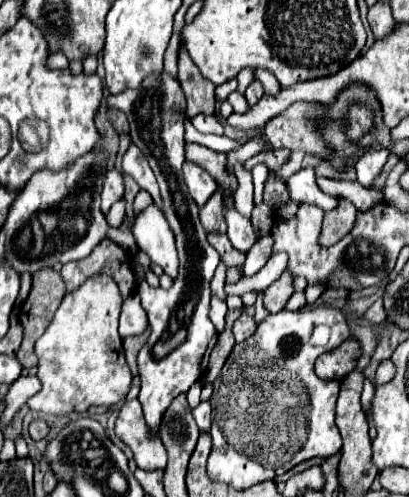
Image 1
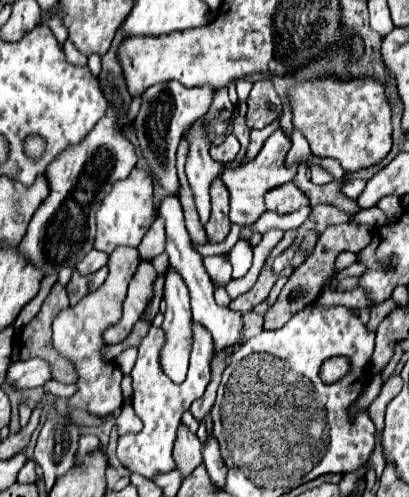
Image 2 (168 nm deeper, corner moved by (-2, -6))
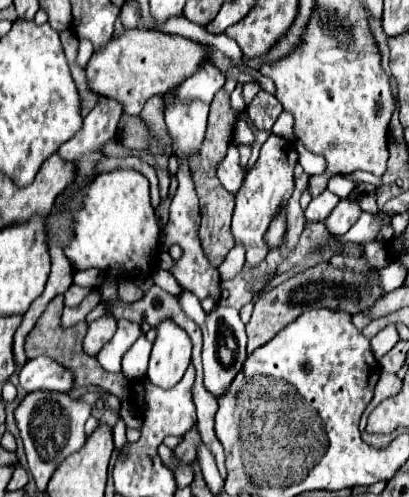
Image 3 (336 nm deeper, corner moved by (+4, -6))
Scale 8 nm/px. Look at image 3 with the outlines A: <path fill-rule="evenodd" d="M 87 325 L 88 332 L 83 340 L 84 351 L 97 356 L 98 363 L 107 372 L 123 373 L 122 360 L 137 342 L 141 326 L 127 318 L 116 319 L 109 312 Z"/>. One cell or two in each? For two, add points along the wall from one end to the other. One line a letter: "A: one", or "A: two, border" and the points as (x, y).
A: two, border (117, 319), (115, 331), (111, 338), (97, 352), (97, 355)

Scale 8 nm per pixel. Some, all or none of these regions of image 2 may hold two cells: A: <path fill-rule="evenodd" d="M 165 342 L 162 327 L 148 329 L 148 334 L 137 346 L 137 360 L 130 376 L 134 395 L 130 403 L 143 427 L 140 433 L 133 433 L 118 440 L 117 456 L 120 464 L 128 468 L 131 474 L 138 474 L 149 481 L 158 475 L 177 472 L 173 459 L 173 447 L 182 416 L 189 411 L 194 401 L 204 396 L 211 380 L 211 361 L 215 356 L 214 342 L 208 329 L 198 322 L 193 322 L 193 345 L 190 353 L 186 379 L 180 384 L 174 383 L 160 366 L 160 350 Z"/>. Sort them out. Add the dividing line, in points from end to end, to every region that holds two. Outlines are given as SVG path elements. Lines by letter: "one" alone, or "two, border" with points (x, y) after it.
A: one

